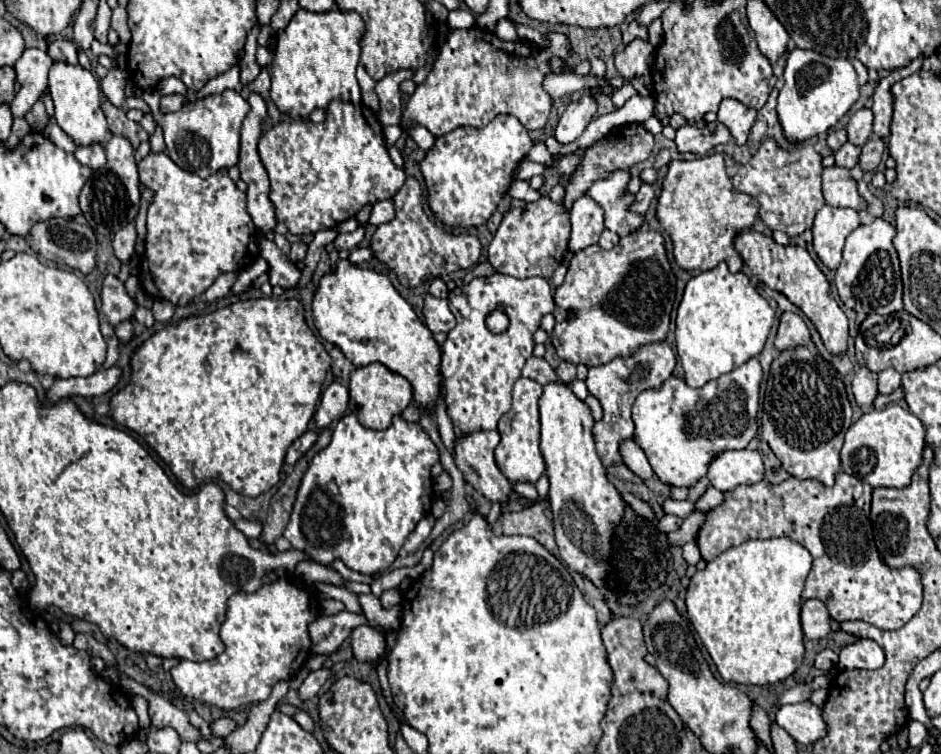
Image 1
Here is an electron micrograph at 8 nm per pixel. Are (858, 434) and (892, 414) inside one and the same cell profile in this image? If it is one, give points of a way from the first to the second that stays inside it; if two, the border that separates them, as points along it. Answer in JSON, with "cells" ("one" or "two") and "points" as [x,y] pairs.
{"cells":"one","points":[[861,423]]}

